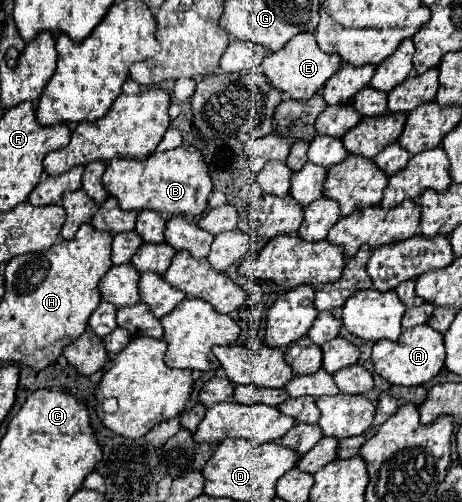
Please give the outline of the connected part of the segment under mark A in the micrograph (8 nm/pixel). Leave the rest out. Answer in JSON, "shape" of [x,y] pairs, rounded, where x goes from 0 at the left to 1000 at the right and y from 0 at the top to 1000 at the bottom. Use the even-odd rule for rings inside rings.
{"shape":[[[926,645],[870,661],[866,677],[823,677],[805,697],[810,737],[848,769],[909,769],[931,761],[961,729],[961,669]]]}

